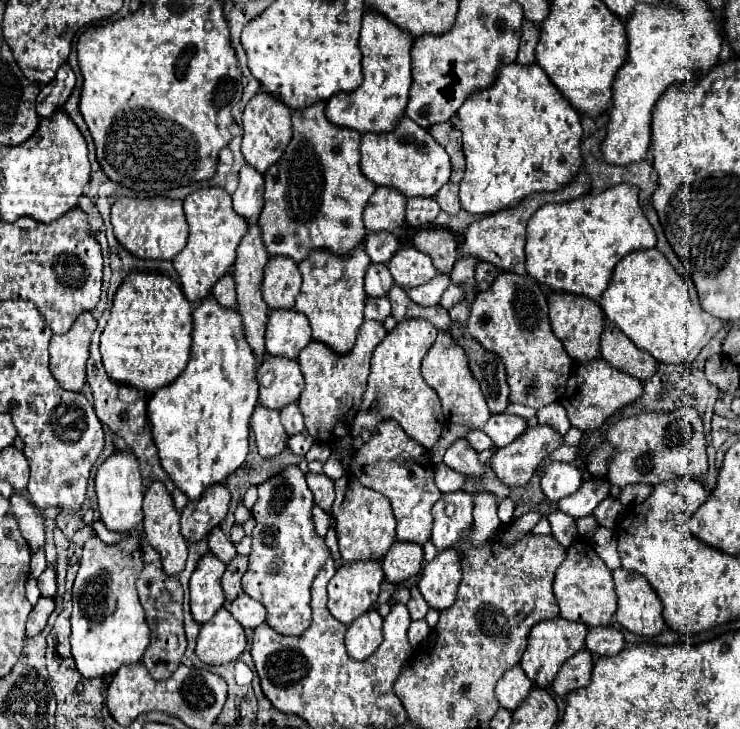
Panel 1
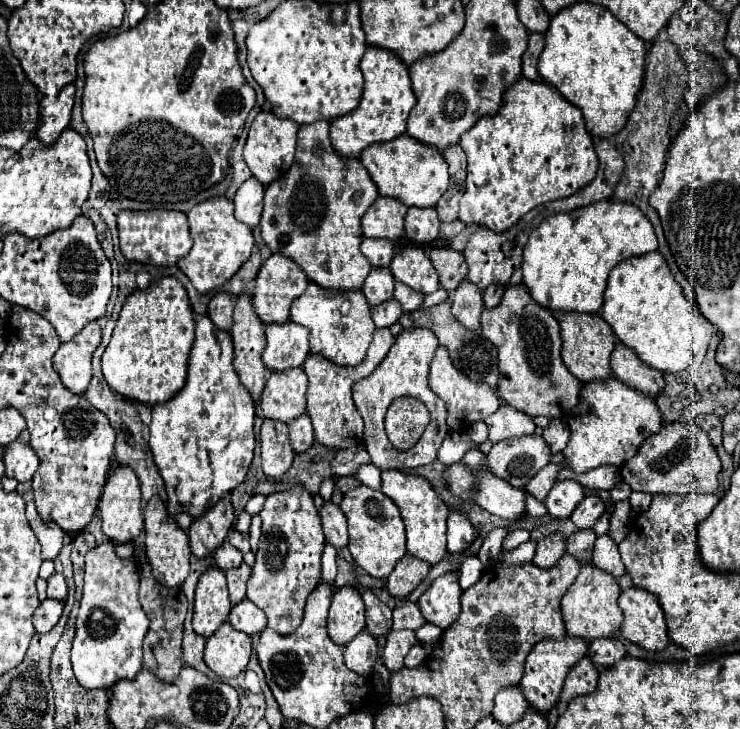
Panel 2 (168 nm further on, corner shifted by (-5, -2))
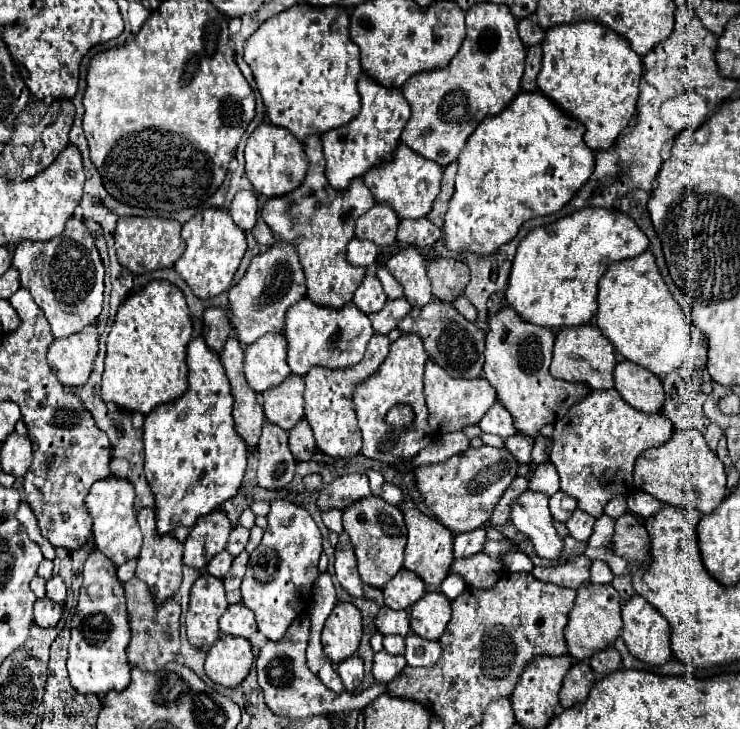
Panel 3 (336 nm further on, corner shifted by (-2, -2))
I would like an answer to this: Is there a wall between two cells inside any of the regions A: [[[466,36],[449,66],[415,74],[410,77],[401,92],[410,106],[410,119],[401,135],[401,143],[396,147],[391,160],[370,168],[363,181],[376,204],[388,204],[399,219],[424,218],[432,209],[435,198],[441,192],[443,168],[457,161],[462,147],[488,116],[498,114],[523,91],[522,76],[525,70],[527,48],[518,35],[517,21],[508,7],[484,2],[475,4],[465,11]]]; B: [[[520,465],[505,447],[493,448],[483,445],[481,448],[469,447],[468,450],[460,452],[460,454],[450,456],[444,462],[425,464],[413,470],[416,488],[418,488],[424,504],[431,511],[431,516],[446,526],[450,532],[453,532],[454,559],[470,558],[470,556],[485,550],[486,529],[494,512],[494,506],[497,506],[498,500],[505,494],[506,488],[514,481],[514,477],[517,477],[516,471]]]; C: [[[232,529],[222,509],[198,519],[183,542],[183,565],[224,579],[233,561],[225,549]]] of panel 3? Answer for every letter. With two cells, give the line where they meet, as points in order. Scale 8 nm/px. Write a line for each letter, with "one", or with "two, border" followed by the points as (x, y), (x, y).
A: two, border (401, 143), (424, 157), (435, 161), (442, 169)
B: two, border (486, 527), (481, 526), (453, 535)
C: two, border (224, 549), (216, 553), (207, 562), (204, 570)

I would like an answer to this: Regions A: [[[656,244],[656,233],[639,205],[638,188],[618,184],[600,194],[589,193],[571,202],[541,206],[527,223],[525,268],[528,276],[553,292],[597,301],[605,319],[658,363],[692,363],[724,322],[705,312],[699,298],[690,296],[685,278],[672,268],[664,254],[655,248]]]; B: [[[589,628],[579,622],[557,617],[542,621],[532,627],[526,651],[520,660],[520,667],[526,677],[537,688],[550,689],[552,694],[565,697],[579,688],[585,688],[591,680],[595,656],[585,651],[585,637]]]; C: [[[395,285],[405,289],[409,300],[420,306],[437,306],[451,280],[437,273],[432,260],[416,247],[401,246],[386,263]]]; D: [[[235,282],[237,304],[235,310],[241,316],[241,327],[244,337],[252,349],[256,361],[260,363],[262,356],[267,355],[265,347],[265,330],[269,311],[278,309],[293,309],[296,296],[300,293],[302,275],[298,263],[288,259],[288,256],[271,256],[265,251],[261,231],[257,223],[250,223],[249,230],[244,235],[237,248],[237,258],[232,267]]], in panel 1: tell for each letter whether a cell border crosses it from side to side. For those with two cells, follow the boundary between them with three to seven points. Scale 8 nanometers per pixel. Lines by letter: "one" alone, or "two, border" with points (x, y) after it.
A: two, border (654, 247), (626, 253), (613, 267), (609, 281), (600, 294), (598, 301)
B: two, border (584, 649), (580, 649), (572, 655), (559, 668), (550, 688)
C: two, border (437, 273), (425, 283), (405, 289)
D: two, border (269, 255), (260, 280), (261, 298), (269, 310)

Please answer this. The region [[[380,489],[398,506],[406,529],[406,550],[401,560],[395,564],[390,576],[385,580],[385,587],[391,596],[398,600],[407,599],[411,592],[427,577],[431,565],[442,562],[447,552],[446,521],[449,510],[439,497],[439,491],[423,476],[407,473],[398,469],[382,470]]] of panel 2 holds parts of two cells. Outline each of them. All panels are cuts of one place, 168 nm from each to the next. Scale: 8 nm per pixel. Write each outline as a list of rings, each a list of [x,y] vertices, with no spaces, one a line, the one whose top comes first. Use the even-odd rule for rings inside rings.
[[[398,469],[382,470],[380,489],[385,493],[388,498],[391,498],[395,505],[398,506],[403,523],[406,529],[406,550],[411,556],[417,556],[425,560],[430,565],[436,565],[442,562],[444,554],[447,552],[447,539],[446,539],[446,521],[449,510],[445,502],[439,497],[439,491],[433,488],[433,484],[426,480],[423,476],[415,473],[407,473],[406,470],[401,471]]]
[[[405,554],[385,580],[385,587],[396,599],[407,599],[415,588],[423,584],[422,580],[427,577],[430,569],[431,565],[425,560]]]

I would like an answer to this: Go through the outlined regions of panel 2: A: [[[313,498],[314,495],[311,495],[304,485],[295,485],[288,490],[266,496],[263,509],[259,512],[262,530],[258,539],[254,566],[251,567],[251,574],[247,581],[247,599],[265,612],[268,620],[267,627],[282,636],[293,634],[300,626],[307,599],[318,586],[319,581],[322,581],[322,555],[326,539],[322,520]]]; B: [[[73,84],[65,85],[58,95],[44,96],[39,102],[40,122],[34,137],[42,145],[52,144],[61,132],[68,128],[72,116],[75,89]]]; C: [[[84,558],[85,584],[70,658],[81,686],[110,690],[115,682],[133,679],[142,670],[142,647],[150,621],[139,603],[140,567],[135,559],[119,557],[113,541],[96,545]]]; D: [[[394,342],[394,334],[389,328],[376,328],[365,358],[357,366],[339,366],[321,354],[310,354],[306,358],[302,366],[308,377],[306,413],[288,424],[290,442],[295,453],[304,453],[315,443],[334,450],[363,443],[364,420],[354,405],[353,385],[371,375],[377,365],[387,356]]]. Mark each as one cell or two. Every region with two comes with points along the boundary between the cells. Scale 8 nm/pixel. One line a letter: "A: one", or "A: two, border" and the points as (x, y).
A: one
B: one
C: one
D: two, border (305, 413), (310, 418), (316, 442)

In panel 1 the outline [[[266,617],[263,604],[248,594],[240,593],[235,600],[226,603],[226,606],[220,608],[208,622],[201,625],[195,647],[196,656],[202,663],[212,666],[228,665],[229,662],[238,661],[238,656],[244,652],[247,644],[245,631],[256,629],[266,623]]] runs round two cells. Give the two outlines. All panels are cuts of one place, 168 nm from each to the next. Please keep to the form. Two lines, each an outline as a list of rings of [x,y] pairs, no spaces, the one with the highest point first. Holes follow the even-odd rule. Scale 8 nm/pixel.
[[[240,593],[235,600],[226,603],[226,607],[228,613],[246,630],[256,629],[266,623],[266,608],[248,594]]]
[[[227,607],[220,608],[214,616],[201,625],[196,642],[196,656],[204,664],[228,665],[238,661],[246,648],[246,629],[228,613]]]

